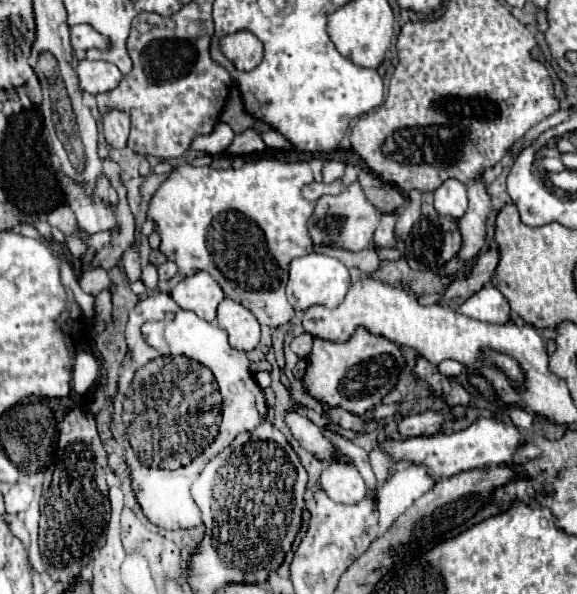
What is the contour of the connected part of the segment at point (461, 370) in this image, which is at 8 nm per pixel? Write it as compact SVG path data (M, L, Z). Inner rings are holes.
M448 359L441 362L439 371L447 377L459 377L465 373L465 368L459 362Z

